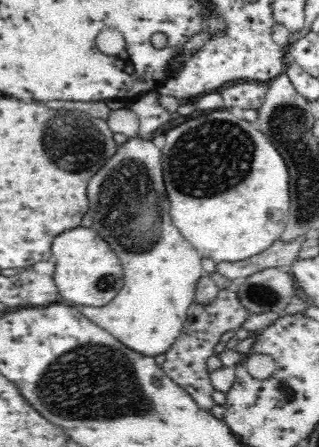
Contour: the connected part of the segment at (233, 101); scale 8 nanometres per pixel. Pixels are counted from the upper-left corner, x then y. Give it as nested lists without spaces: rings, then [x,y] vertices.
[[[234,83],[219,90],[224,98],[226,109],[242,108],[242,110],[255,110],[262,108],[266,103],[268,83]]]

